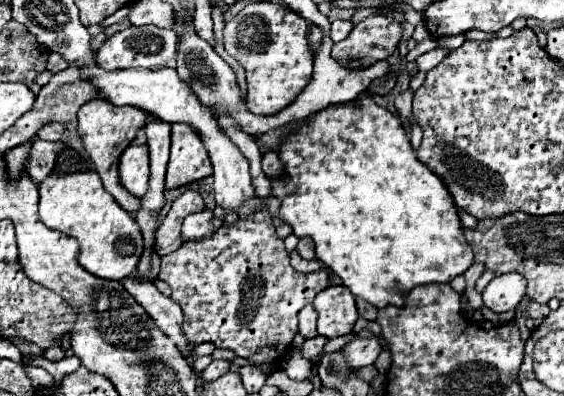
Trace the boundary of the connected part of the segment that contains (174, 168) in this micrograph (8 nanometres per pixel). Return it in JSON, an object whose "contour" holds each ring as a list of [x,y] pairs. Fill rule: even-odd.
{"contour":[[[189,124],[171,126],[171,158],[167,166],[165,188],[177,188],[201,180],[213,172],[209,154],[199,132]]]}

